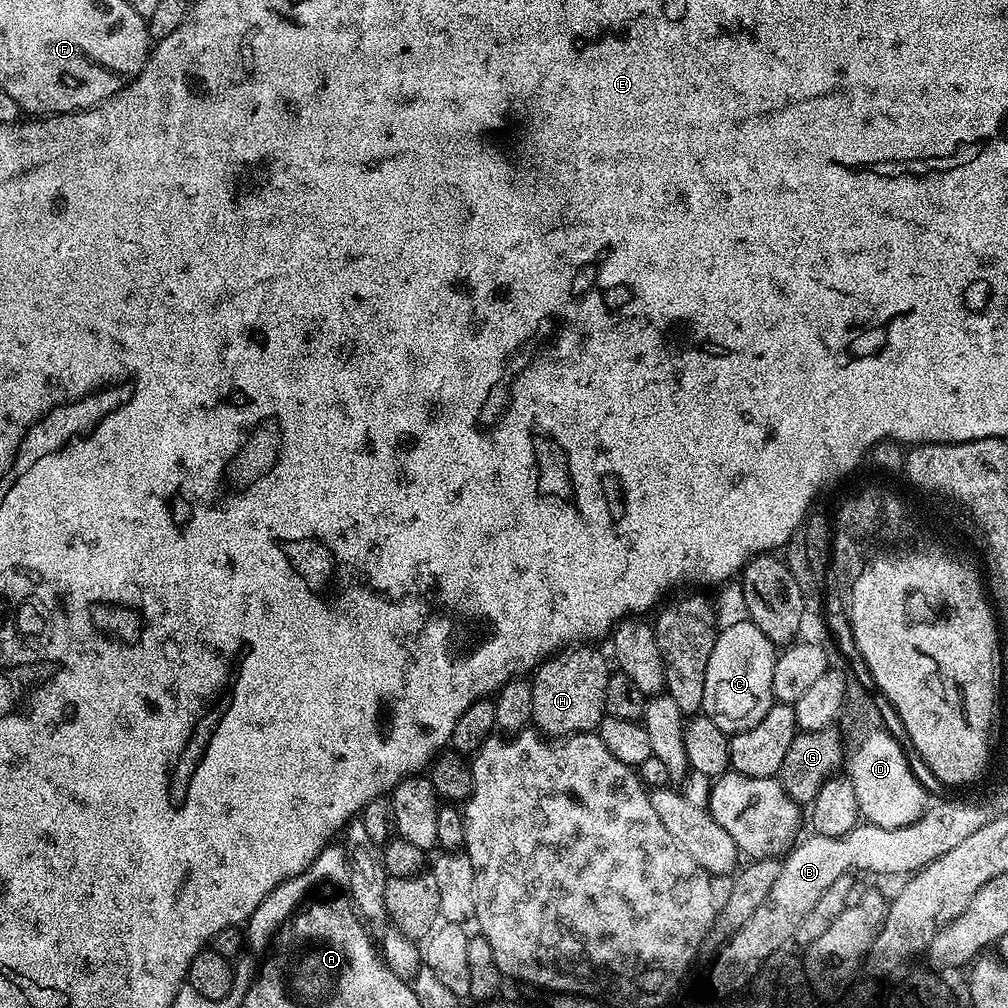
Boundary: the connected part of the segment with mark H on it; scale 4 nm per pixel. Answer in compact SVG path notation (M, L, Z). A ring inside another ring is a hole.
M576 642L549 656L531 673L534 690L531 723L545 736L563 738L599 729L606 715L606 682L610 675L610 660L605 653L604 656L591 643Z

